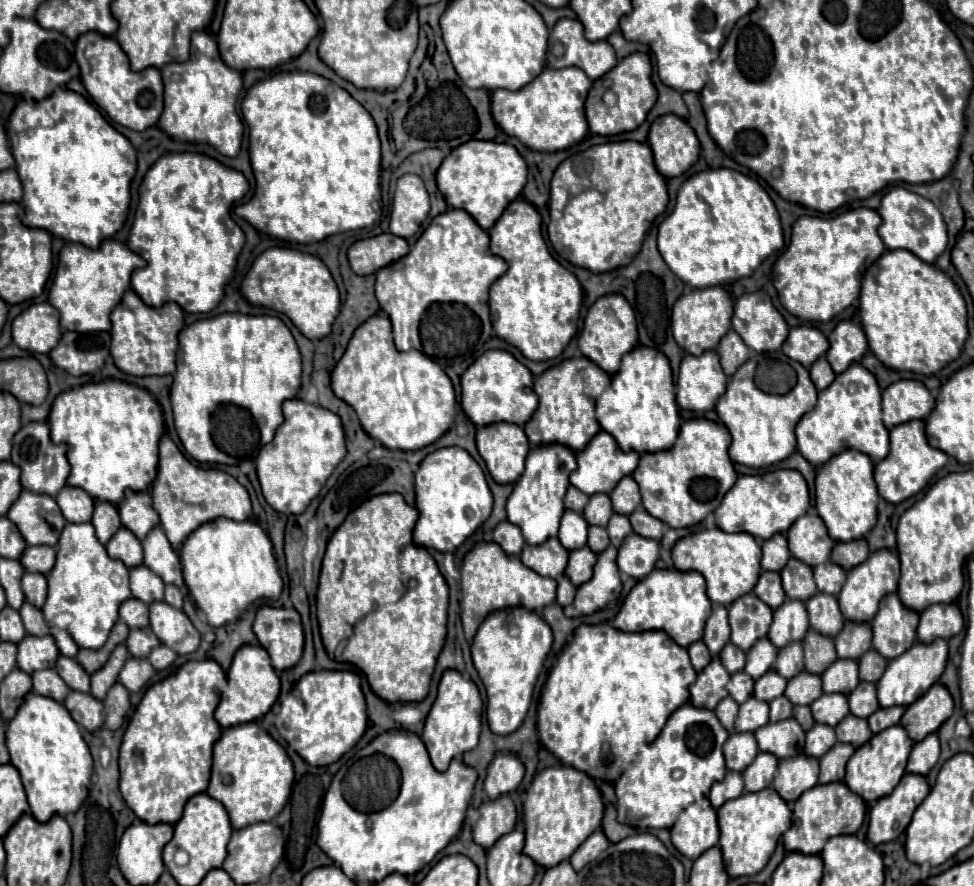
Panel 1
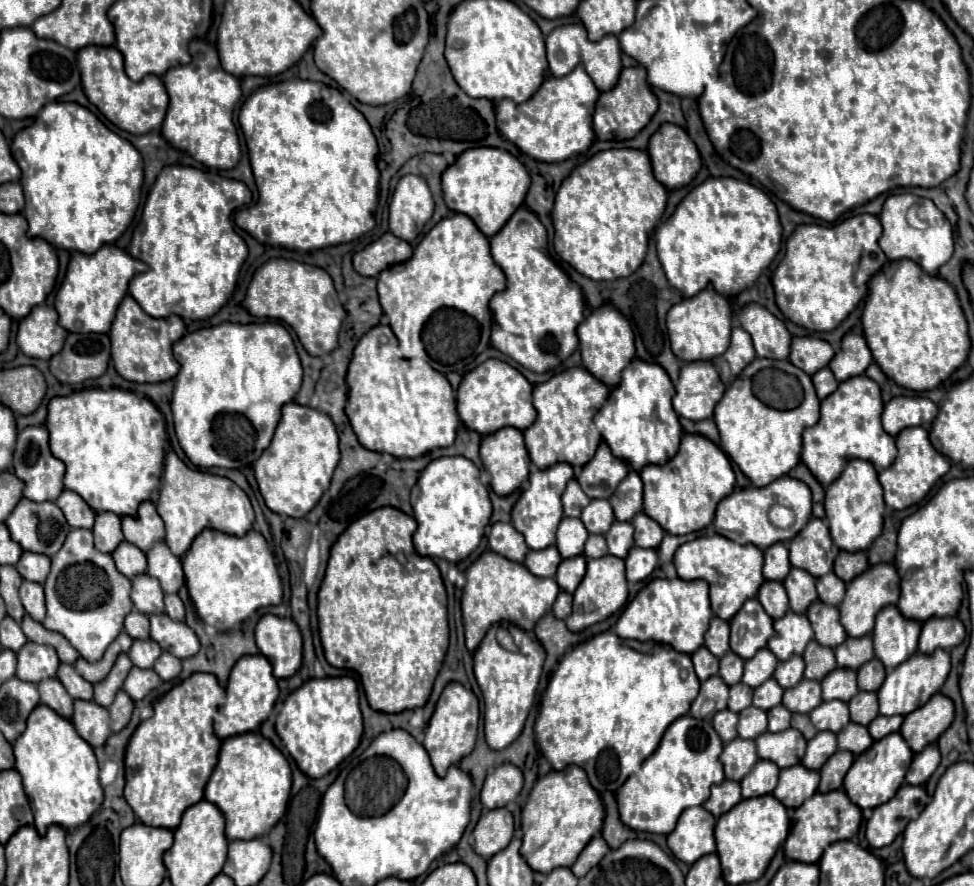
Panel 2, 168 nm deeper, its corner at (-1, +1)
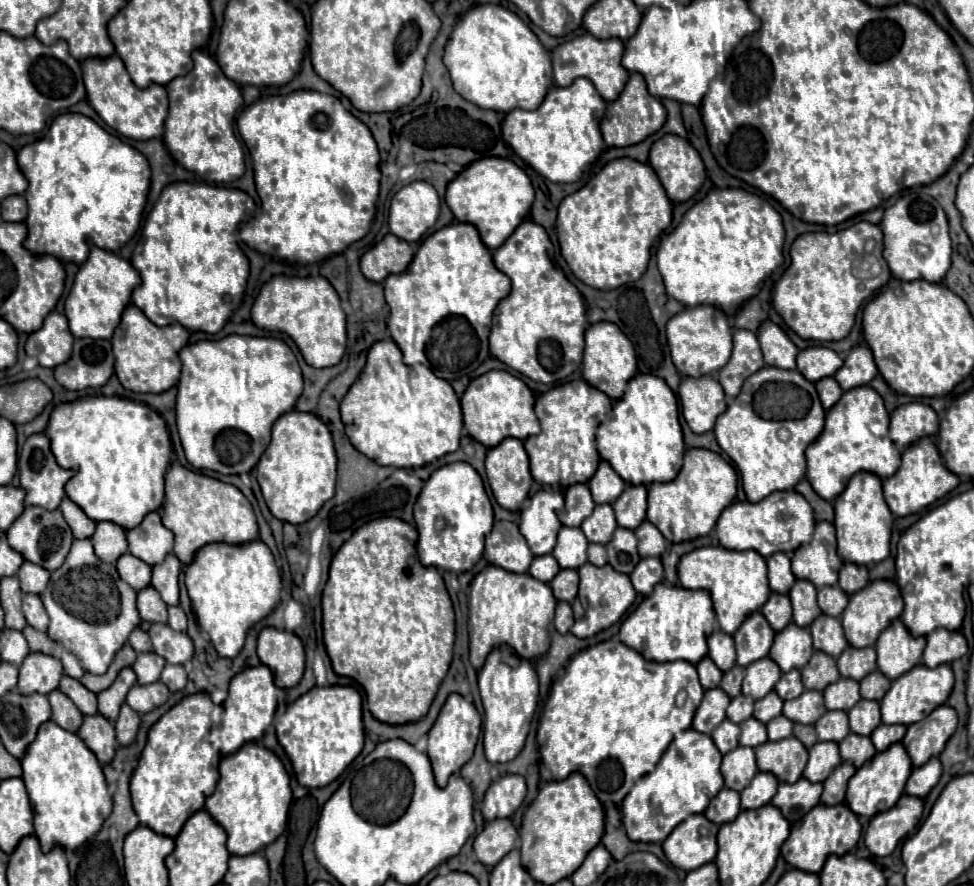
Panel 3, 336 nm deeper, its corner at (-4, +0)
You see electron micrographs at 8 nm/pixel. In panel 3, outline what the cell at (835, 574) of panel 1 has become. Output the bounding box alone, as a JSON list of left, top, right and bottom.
[817,586,849,616]

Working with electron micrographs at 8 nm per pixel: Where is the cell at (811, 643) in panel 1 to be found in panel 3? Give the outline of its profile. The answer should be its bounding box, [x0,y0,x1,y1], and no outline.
[801,652,841,692]

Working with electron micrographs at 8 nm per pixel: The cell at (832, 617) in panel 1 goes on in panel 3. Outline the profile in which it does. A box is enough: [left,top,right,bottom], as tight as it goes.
[809,614,847,658]

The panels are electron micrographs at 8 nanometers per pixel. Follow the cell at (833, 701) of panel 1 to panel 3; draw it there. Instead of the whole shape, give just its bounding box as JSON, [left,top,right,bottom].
[815,710,849,742]

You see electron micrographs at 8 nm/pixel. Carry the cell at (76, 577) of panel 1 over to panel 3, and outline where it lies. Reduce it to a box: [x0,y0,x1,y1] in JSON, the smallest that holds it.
[41,540,141,672]

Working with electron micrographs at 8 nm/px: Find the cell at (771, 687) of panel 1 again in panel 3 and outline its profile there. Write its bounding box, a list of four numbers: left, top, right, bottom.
[753,692,783,724]

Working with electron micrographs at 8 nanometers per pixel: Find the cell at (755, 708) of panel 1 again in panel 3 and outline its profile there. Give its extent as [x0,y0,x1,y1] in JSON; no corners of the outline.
[739,718,767,748]

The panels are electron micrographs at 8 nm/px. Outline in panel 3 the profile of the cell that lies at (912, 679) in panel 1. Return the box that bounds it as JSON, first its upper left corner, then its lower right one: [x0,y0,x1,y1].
[881,664,953,724]

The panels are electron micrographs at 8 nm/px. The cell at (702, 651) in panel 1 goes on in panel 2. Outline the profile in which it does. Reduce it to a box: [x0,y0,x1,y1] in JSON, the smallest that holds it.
[690,645,718,681]

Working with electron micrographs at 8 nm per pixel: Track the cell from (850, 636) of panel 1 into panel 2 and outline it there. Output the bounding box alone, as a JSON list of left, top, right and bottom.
[834,635,874,669]

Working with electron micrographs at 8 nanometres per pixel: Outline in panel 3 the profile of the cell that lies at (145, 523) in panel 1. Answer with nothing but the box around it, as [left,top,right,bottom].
[127,512,173,566]

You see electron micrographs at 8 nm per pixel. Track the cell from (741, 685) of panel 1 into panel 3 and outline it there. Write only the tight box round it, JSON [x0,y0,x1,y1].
[727,694,755,724]

